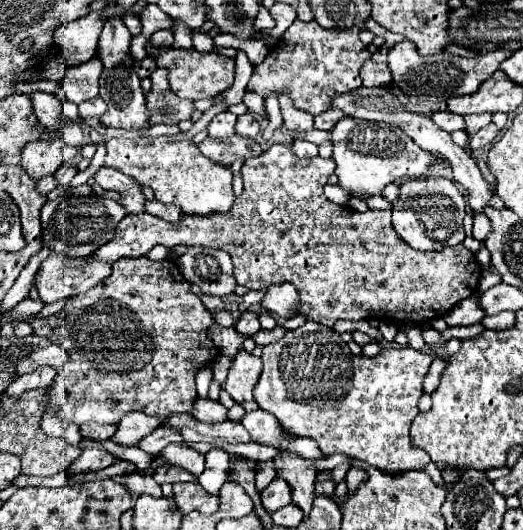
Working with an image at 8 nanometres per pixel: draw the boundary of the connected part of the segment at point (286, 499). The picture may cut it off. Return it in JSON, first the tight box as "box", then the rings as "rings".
{"box":[261,477,293,513],"rings":[[[275,477],[269,487],[261,493],[261,503],[263,507],[269,511],[269,513],[275,513],[277,509],[289,505],[293,499],[291,499],[291,489],[289,489],[289,483],[281,477]]]}

